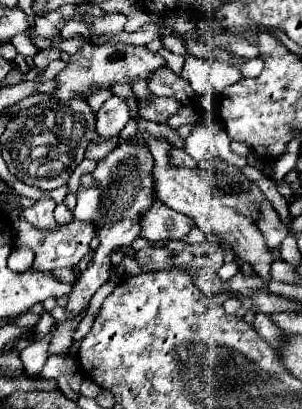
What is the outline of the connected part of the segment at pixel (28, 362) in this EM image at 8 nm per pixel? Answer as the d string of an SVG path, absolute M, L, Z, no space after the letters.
M52 333L44 341L34 341L24 351L20 351L24 375L42 375L42 367L44 367L48 355L50 355L48 353L50 339L52 339Z

